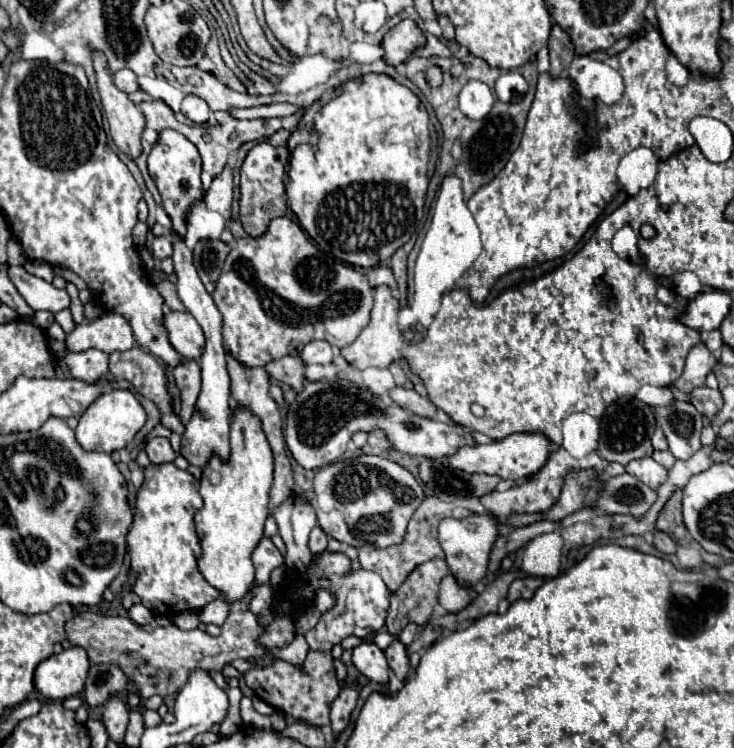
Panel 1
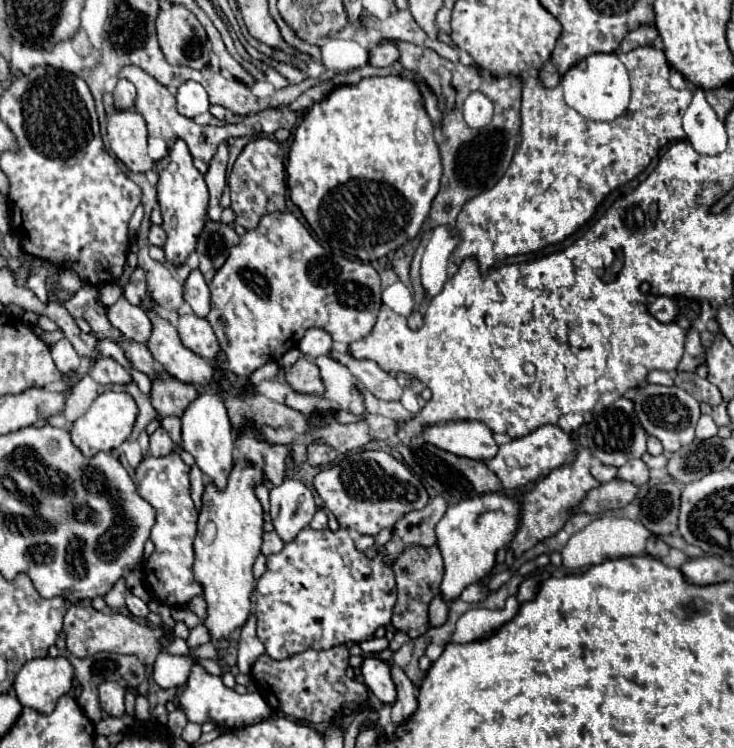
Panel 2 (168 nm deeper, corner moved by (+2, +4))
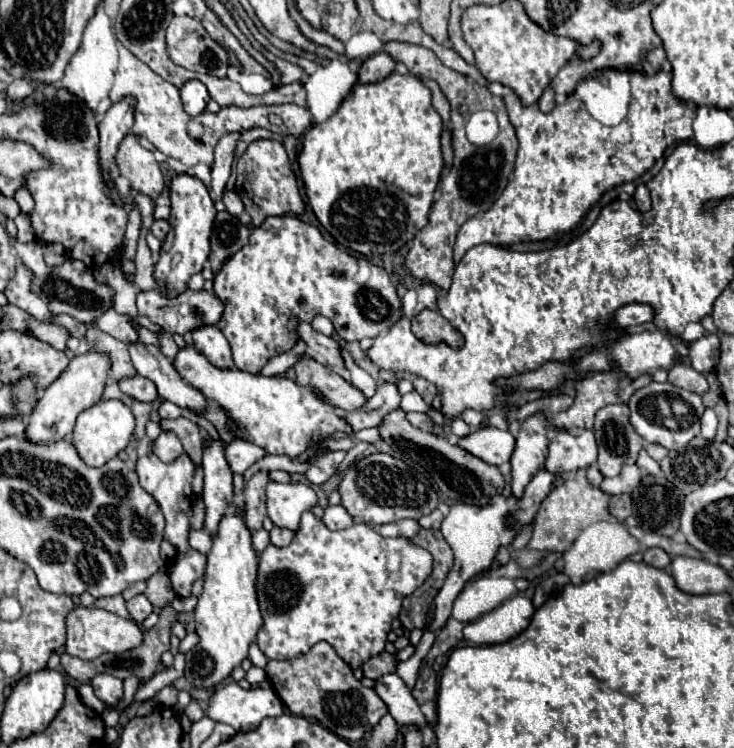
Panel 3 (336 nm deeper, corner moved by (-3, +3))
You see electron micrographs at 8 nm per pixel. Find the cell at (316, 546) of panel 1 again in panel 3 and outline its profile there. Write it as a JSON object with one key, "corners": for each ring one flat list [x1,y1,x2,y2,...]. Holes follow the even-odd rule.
{"corners":[[339,504,339,506,327,506,323,522,329,530,343,530,353,524,353,516]]}

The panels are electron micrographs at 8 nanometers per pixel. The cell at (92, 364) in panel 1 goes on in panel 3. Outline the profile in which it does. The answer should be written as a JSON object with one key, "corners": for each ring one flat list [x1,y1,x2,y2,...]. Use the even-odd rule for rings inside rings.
{"corners":[[143,376,125,378,125,380,119,382,119,388,121,388,127,396,131,396,131,398,135,398,135,400,139,400,139,402,153,402,153,400,159,396,155,384,153,384,149,378,143,378]]}

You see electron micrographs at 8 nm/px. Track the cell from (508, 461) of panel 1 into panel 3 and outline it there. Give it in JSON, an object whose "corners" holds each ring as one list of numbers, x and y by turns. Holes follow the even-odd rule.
{"corners":[[585,430,581,436,557,432,549,444,545,468,563,474,569,470,589,468,595,462,597,462,597,440,593,430]]}

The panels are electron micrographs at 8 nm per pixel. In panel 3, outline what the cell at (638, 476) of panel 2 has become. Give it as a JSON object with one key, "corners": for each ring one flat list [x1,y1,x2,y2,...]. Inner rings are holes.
{"corners":[[625,464,621,468,621,472,615,476,615,478,605,478,601,482,601,490,605,494,611,494,611,496,619,496,619,494,631,494,633,488,637,488,641,482,641,472,635,464]]}

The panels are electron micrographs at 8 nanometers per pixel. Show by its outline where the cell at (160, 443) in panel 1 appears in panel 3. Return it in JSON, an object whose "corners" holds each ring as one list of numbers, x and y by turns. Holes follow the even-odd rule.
{"corners":[[161,432,159,438,153,442,153,452,159,456,159,460,173,462,183,454,183,446,173,432]]}

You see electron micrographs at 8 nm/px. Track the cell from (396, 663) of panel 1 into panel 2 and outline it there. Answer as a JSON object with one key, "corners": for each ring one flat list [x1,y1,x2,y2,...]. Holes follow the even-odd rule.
{"corners":[[390,661,390,669,392,669,392,681,398,691,396,703,392,705,392,723,398,725,400,721,404,721,406,717,410,717,416,711,416,687,406,677,406,673,400,665]]}

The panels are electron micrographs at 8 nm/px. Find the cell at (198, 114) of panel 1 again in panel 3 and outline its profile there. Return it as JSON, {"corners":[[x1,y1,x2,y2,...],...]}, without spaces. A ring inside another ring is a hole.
{"corners":[[189,80,181,88,181,100,183,100,185,112,191,114,191,116,197,116,207,108,207,102,211,100,211,96,209,96,209,92,207,92,203,82]]}

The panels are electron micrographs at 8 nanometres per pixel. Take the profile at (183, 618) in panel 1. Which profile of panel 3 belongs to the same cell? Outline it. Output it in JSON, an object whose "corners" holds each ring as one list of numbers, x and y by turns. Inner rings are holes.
{"corners":[[237,682,219,686,209,696,209,718,225,722,237,732,255,730,263,718,281,716,283,702,273,688,243,690]]}

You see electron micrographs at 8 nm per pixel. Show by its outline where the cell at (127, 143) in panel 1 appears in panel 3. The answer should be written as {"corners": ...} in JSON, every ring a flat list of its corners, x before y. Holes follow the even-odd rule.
{"corners":[[133,134,125,136,125,142,121,142,115,160,117,160,121,176,129,180,129,184,135,192,145,194,153,200,159,198,159,194,165,186,163,174,159,170,159,164,155,160,153,152,143,148,139,144,137,136,133,136]]}

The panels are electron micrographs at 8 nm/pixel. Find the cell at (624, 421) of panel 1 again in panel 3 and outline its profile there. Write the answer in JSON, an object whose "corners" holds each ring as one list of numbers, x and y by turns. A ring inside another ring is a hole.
{"corners":[[625,404,599,410,593,432,599,444,599,472,603,476,617,476,623,464,635,464,643,438,633,434,633,426,629,426,629,408]]}

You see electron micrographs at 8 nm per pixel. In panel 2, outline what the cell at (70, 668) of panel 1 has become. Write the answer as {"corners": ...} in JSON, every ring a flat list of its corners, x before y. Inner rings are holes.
{"corners":[[44,657,28,661,16,675,14,691,24,707,50,713,56,701,72,689,74,667,64,657]]}

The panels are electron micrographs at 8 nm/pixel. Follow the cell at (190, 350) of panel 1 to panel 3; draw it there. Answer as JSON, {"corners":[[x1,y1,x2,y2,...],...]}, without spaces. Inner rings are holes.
{"corners":[[203,326,201,330,193,330,191,334,197,352,201,352,213,366,217,368,233,368,231,348,227,338,221,334,217,326]]}

